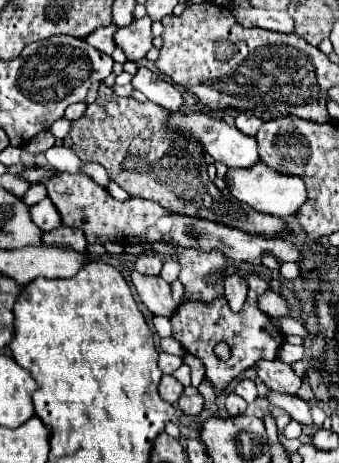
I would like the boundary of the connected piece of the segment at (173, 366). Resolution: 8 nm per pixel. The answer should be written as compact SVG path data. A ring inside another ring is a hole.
M160 351L160 359L158 359L158 367L164 371L164 373L174 373L180 365L182 365L184 361L182 361L182 357L178 357L178 355L170 355L170 353L164 353L164 351Z

